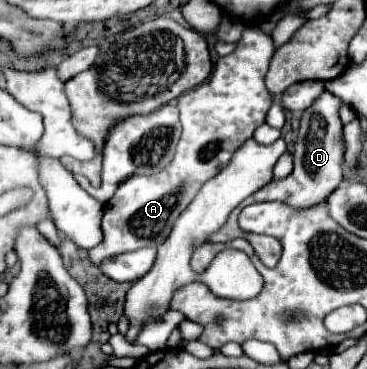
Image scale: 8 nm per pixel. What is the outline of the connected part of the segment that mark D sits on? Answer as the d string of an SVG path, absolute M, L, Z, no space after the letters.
M324 91L302 115L302 125L298 131L298 141L294 147L294 171L286 177L286 179L274 179L268 185L264 185L262 189L258 189L256 193L252 193L250 197L246 197L230 215L228 221L222 225L222 229L218 229L216 233L212 233L208 237L210 243L228 243L236 237L246 237L252 245L256 255L260 257L260 261L268 267L274 267L280 259L280 251L282 246L275 238L258 235L252 233L244 233L238 227L238 213L244 207L258 203L258 201L282 201L294 209L306 209L308 205L316 205L320 201L324 201L328 197L328 193L332 193L332 189L336 189L336 185L340 185L340 181L344 179L344 171L342 171L342 157L344 157L344 141L342 141L342 121L338 117L338 107L342 105L342 101Z

